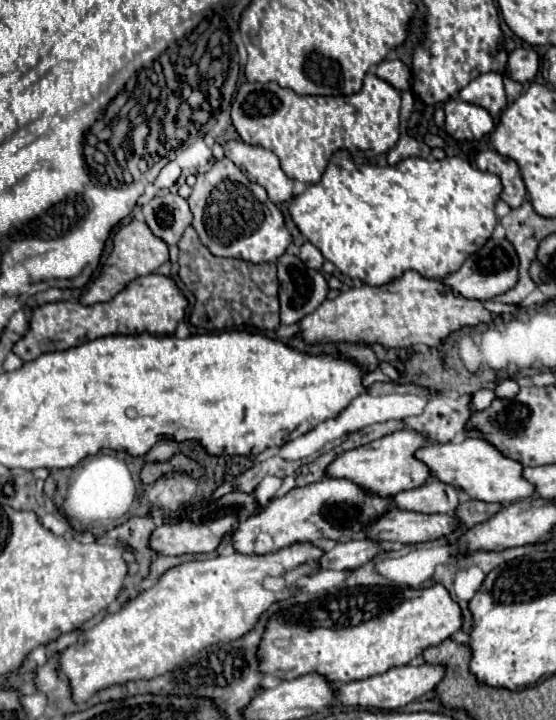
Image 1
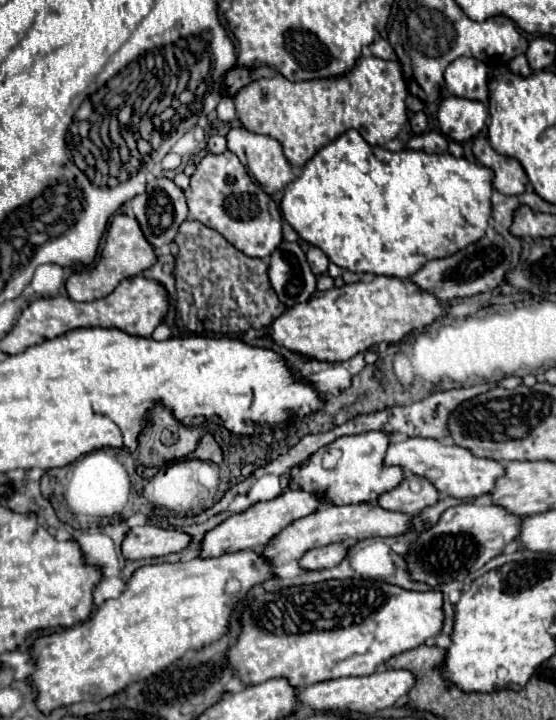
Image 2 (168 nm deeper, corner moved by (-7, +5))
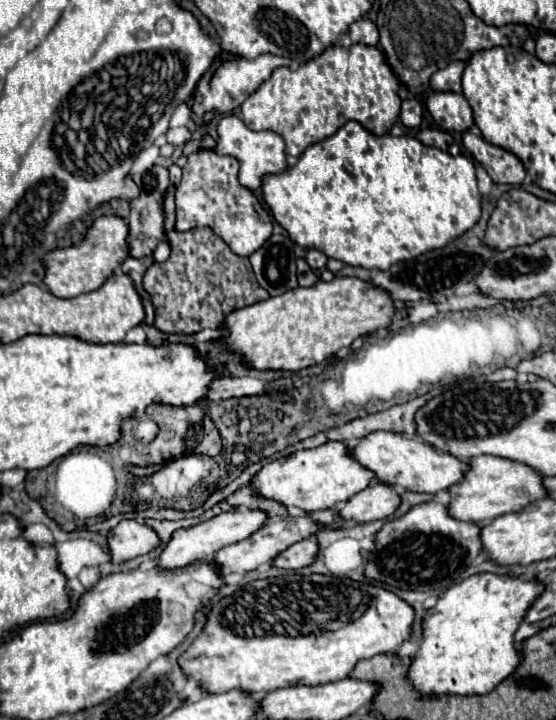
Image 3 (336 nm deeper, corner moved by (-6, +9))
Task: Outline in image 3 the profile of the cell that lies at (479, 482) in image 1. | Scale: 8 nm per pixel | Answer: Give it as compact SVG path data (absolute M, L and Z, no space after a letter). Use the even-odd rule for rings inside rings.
M372 432L370 436L364 436L360 444L352 448L352 454L362 466L370 468L378 480L398 488L402 486L406 490L430 492L430 494L448 490L450 486L458 484L458 480L466 476L466 468L470 468L470 462L466 460L450 456L448 452L438 452L434 446L426 442L394 436L394 432Z

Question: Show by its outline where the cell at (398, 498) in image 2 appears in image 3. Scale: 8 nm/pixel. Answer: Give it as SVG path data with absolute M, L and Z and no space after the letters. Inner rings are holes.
M370 484L366 490L352 496L340 510L340 516L348 522L374 522L388 518L400 506L400 494L390 484Z

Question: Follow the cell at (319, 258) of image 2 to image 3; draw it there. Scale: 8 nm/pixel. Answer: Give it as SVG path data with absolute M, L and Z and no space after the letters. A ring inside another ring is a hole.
M310 248L308 254L306 254L306 262L312 270L324 270L326 268L326 262L328 262L328 256L316 248Z

